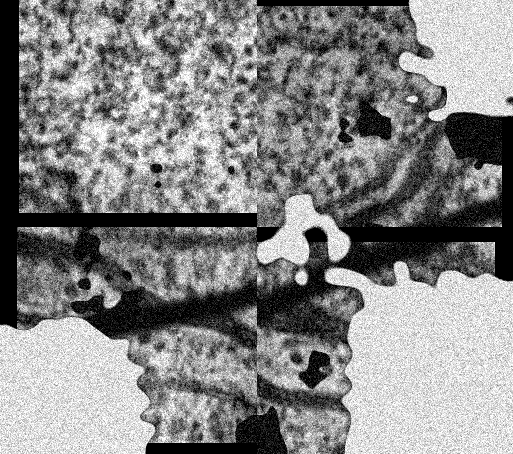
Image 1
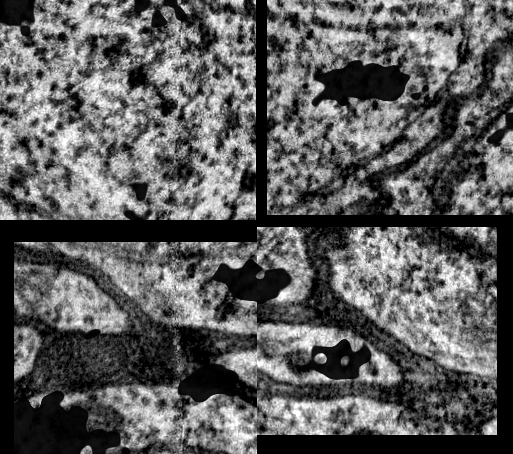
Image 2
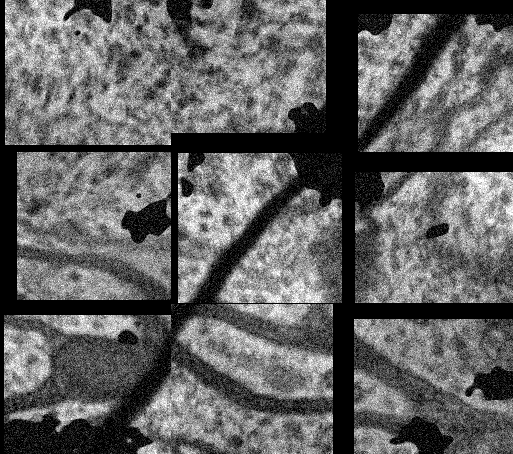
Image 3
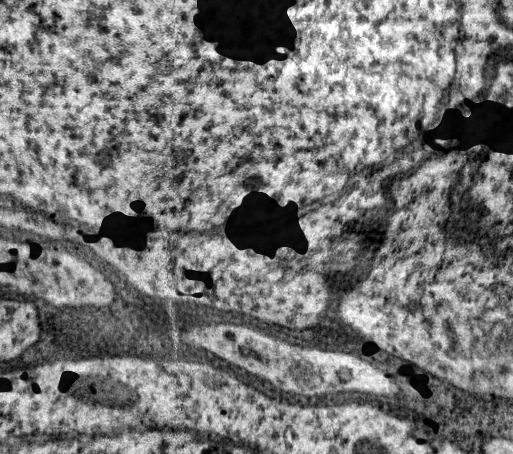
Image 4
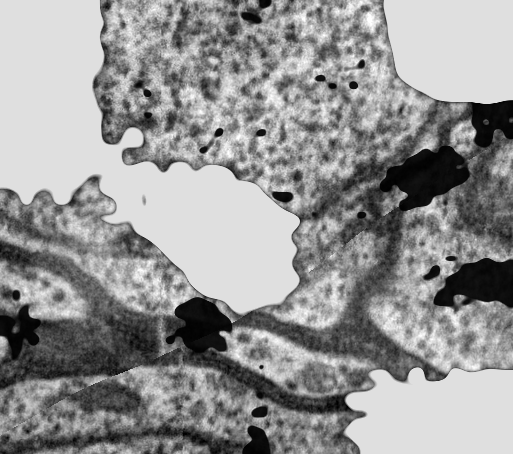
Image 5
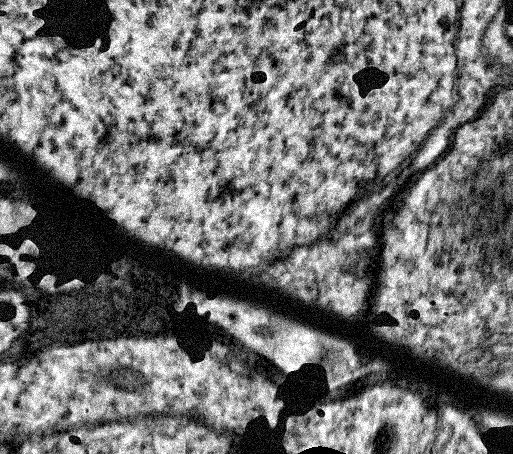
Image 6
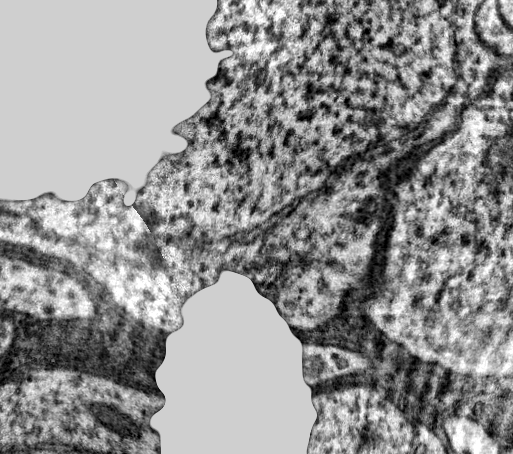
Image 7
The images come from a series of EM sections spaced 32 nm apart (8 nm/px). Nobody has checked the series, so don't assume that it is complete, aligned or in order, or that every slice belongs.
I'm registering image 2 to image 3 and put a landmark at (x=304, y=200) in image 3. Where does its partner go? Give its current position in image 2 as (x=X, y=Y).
(x=323, y=186)

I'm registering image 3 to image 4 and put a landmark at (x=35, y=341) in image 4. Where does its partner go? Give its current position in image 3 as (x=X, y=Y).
(x=48, y=376)

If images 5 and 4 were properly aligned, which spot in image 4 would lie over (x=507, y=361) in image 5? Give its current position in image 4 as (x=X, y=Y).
(x=494, y=363)

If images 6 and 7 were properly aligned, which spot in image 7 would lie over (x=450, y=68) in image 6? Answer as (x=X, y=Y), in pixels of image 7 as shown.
(x=447, y=45)

